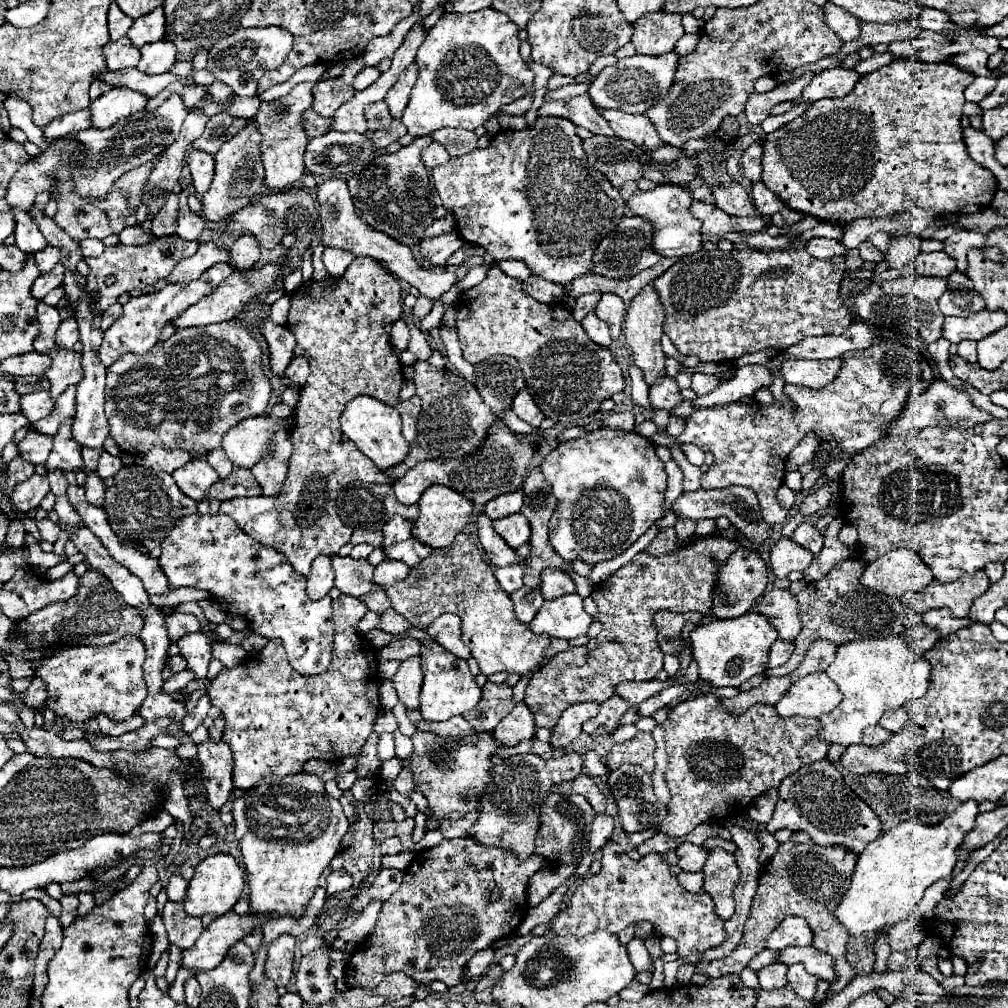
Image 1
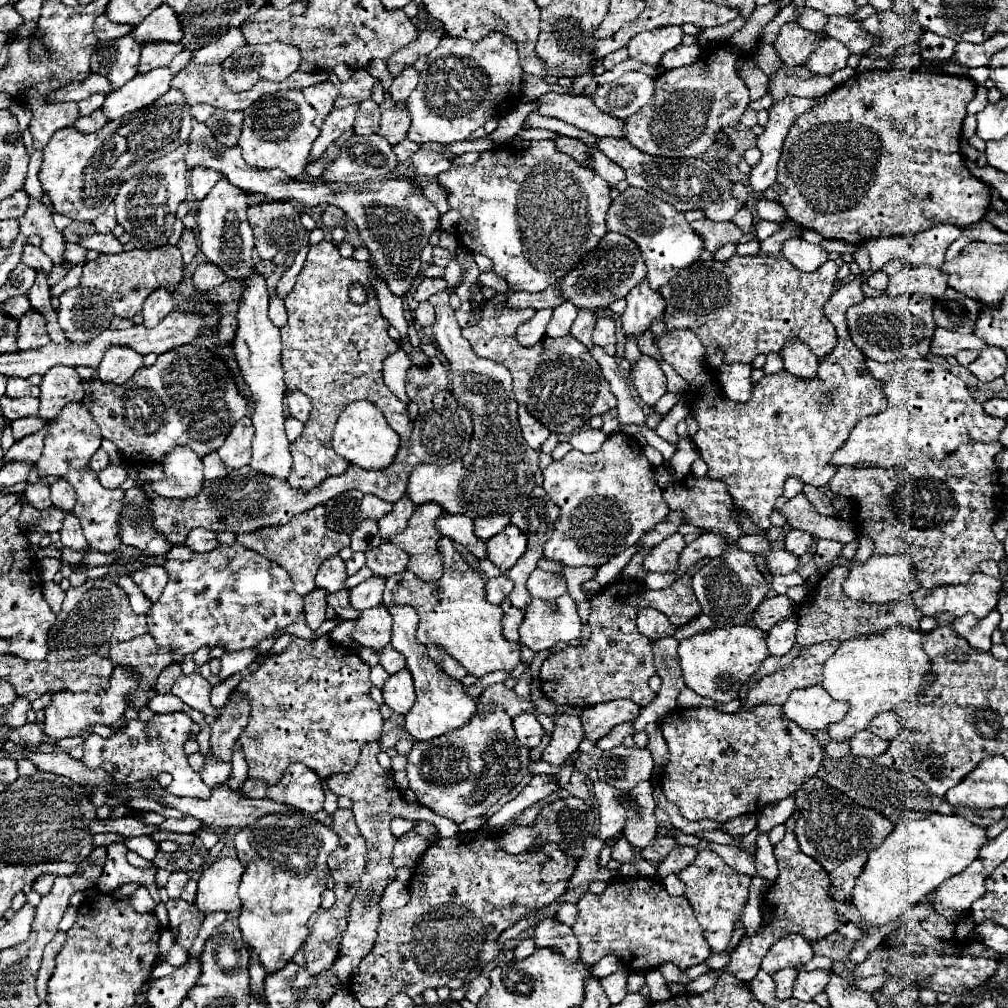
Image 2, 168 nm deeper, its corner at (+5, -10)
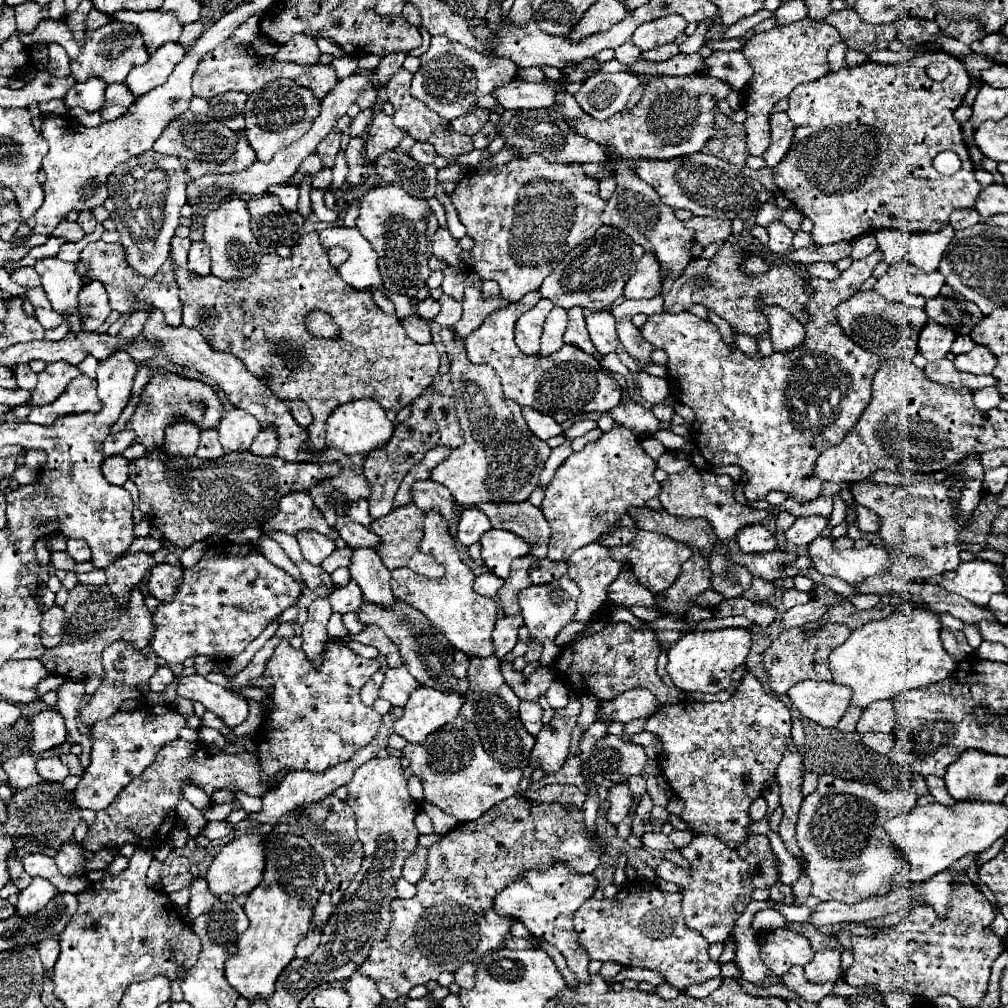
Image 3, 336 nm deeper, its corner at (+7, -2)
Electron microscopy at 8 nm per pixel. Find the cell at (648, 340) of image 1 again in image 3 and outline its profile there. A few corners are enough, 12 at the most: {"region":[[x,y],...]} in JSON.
{"region":[[645,251],[625,285],[625,299],[661,293],[657,255]]}

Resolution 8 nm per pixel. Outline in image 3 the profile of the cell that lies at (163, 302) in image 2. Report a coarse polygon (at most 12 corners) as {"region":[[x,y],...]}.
{"region":[[147,311],[131,313],[121,327],[121,339],[133,339],[143,331]]}

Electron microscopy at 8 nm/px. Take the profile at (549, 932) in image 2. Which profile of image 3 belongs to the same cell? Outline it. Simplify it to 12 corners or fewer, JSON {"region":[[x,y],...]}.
{"region":[[557,863],[495,895],[497,915],[553,943],[581,983],[589,955],[573,915],[599,881]]}

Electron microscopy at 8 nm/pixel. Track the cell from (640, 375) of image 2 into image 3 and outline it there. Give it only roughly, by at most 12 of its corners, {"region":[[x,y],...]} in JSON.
{"region":[[621,319],[617,337],[625,351],[641,363],[651,363],[655,347],[641,337],[631,319]]}

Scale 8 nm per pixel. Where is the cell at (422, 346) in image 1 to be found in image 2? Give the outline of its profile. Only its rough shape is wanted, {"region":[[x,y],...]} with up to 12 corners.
{"region":[[371,275],[381,313],[405,337],[409,323],[403,301]]}

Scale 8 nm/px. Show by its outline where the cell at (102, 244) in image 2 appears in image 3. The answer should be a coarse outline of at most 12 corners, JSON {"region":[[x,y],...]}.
{"region":[[63,219],[55,227],[53,237],[79,241],[83,231],[77,223]]}

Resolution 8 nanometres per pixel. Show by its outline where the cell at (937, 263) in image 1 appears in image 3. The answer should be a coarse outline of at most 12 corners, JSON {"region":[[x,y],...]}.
{"region":[[909,259],[889,265],[875,291],[889,303],[903,293],[939,295],[945,277]]}

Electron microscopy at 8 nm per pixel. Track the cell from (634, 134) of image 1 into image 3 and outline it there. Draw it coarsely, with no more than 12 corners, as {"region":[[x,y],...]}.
{"region":[[513,79],[493,97],[509,111],[549,109],[557,83]]}

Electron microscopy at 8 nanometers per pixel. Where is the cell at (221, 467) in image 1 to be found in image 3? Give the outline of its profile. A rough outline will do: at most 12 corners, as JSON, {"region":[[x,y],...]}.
{"region":[[203,429],[197,457],[225,455],[215,429]]}

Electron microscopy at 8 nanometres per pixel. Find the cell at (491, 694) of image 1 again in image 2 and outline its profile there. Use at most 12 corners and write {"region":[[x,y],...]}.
{"region":[[503,683],[483,691],[477,705],[503,707],[509,717],[537,713],[531,701],[517,699]]}

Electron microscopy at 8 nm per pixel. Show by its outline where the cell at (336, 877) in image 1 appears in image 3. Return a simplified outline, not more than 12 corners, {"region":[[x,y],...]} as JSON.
{"region":[[329,893],[319,897],[313,917],[315,927],[323,927],[333,913]]}

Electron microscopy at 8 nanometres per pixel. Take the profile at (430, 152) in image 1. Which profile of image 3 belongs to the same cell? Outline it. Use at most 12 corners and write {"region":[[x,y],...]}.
{"region":[[415,143],[409,151],[417,163],[433,163],[435,149],[429,143]]}

